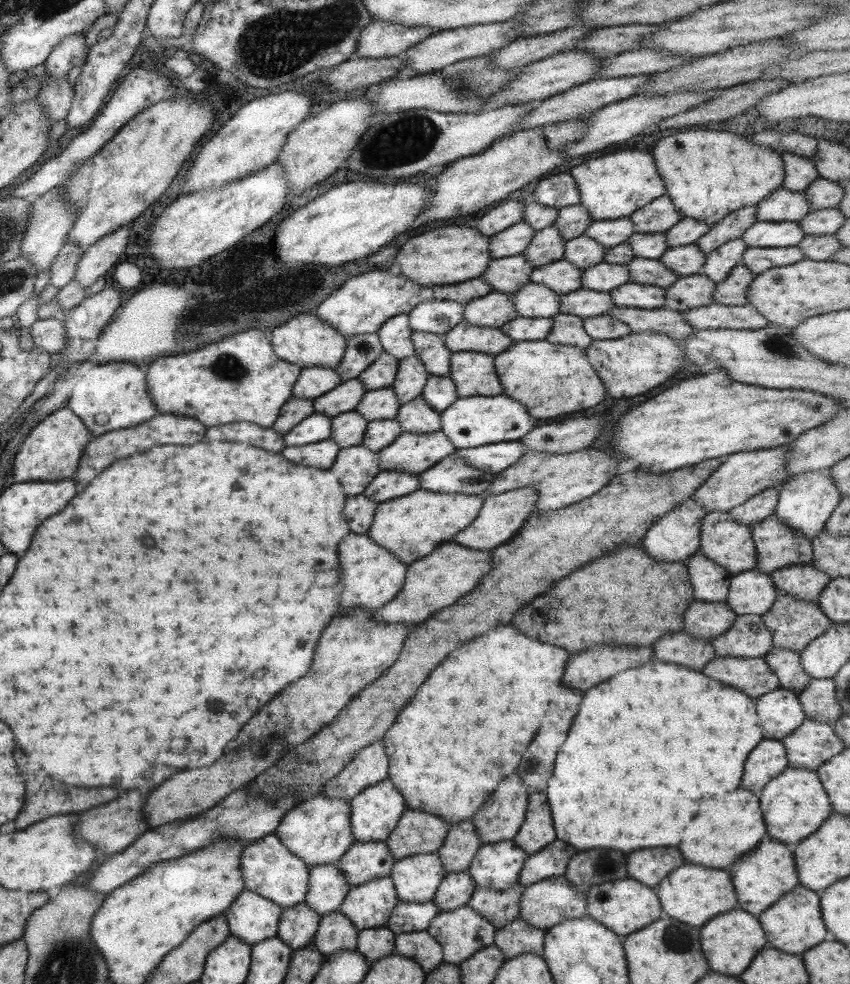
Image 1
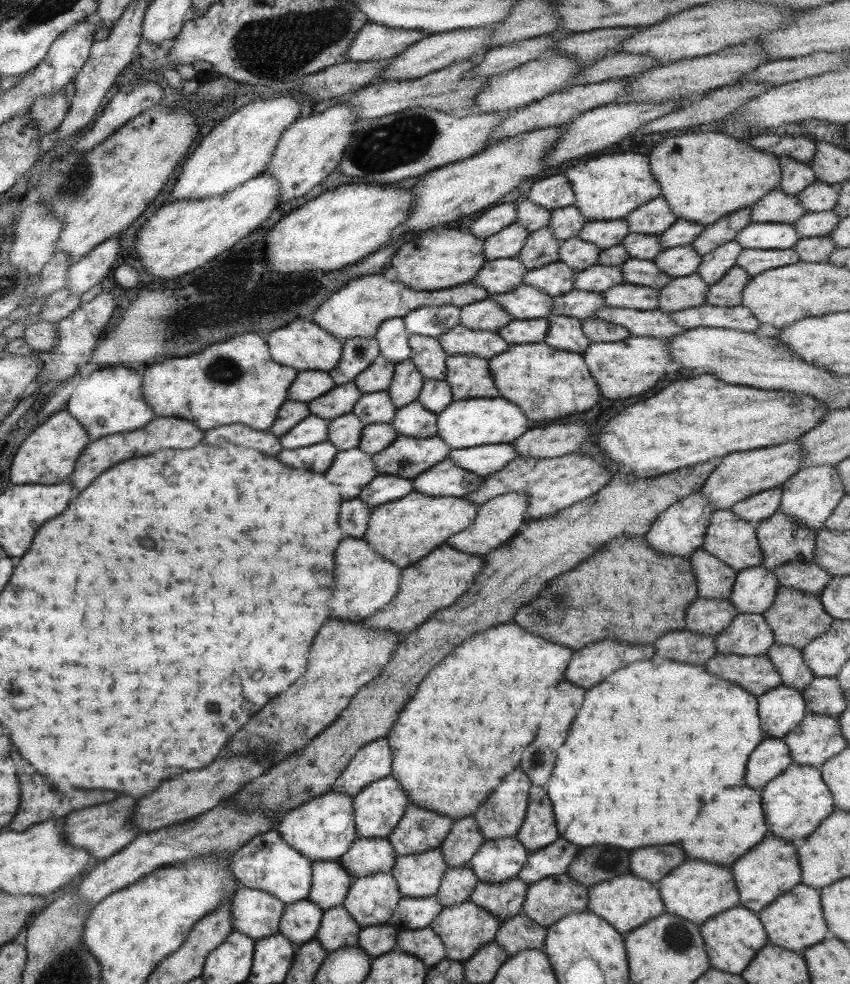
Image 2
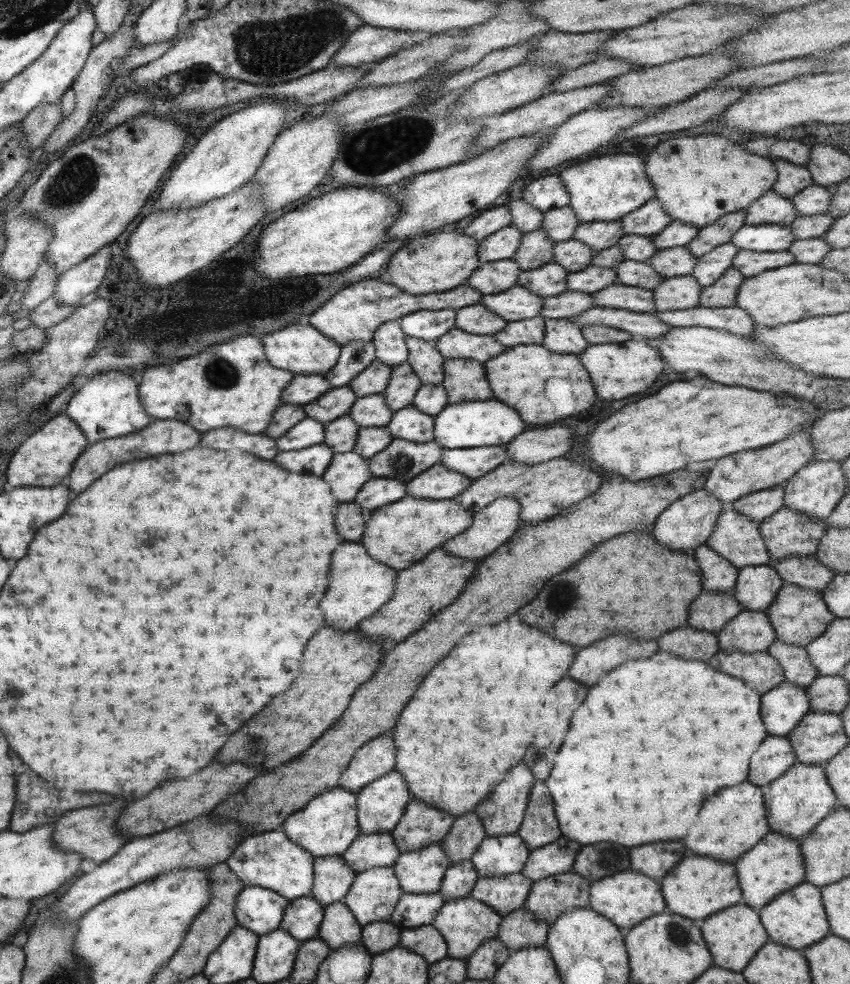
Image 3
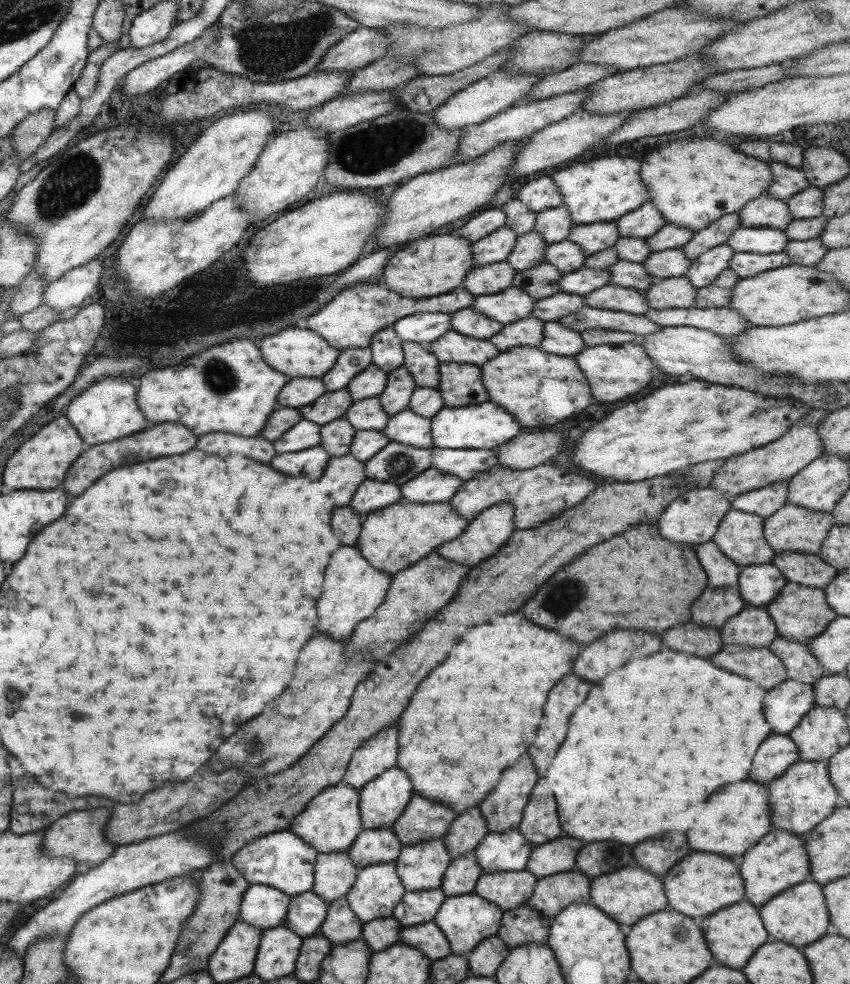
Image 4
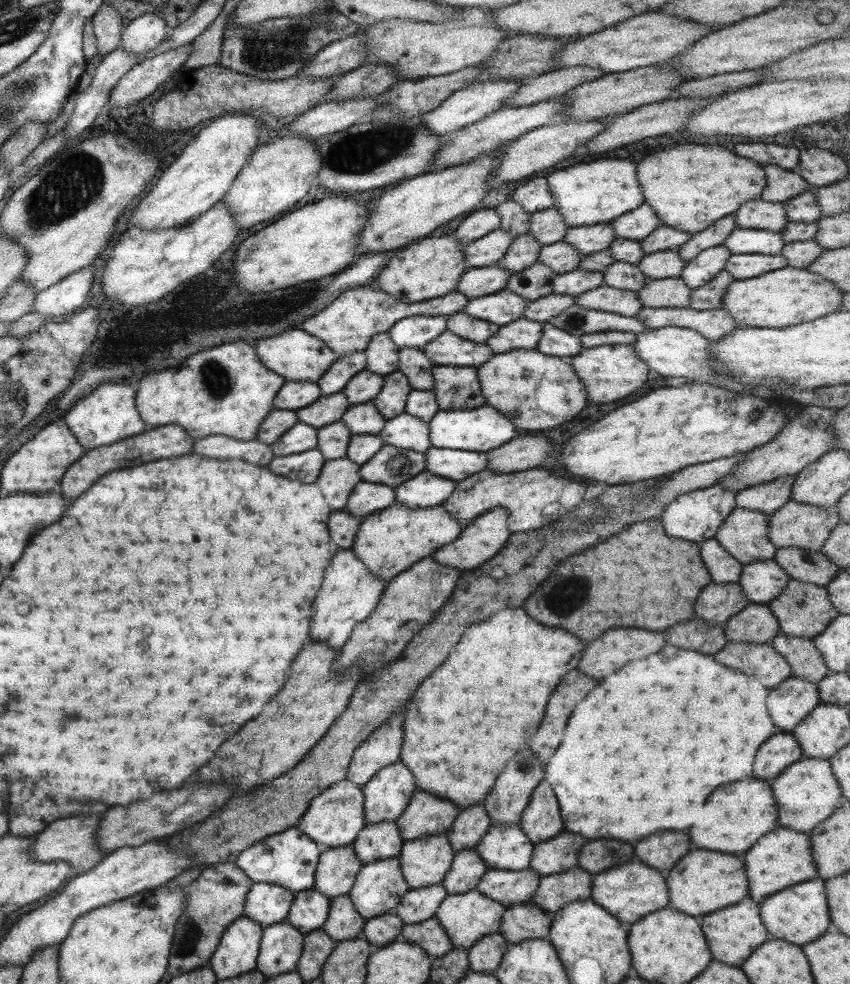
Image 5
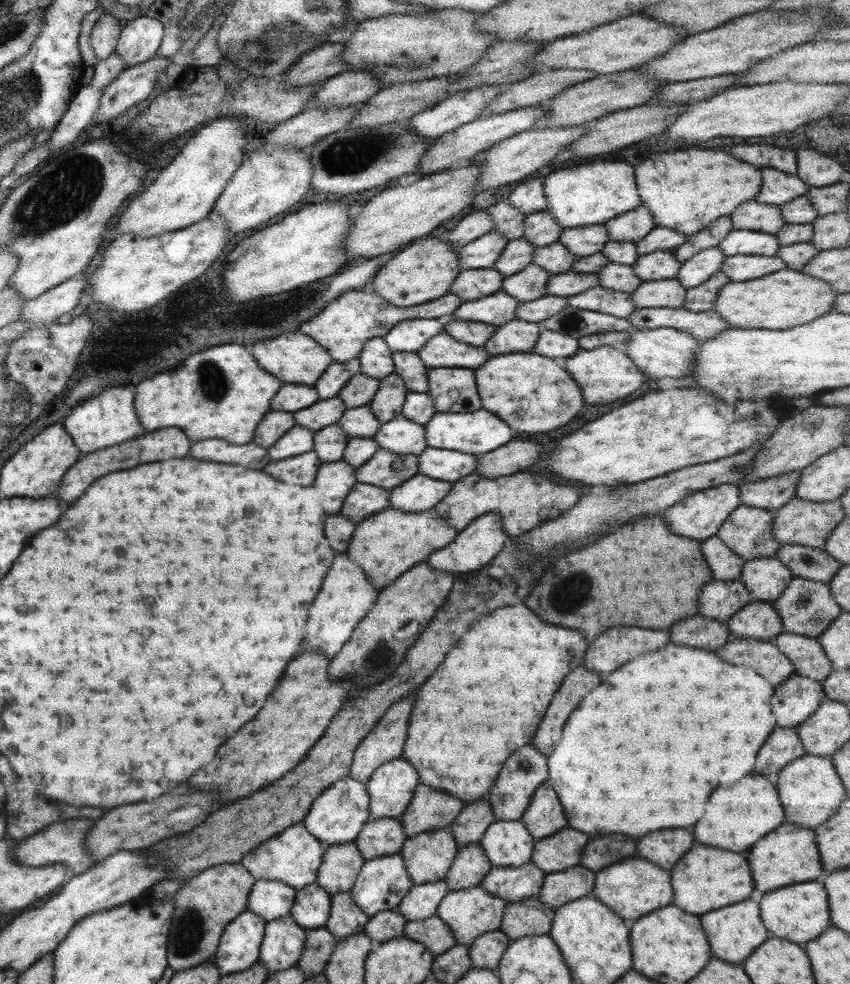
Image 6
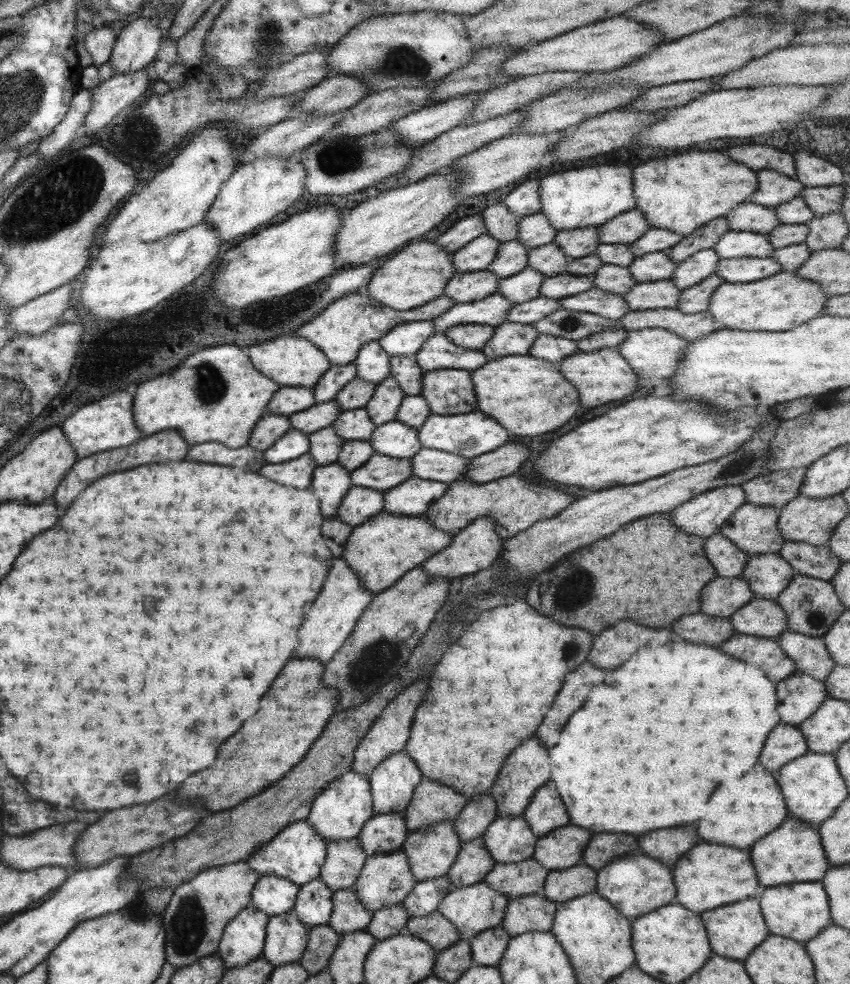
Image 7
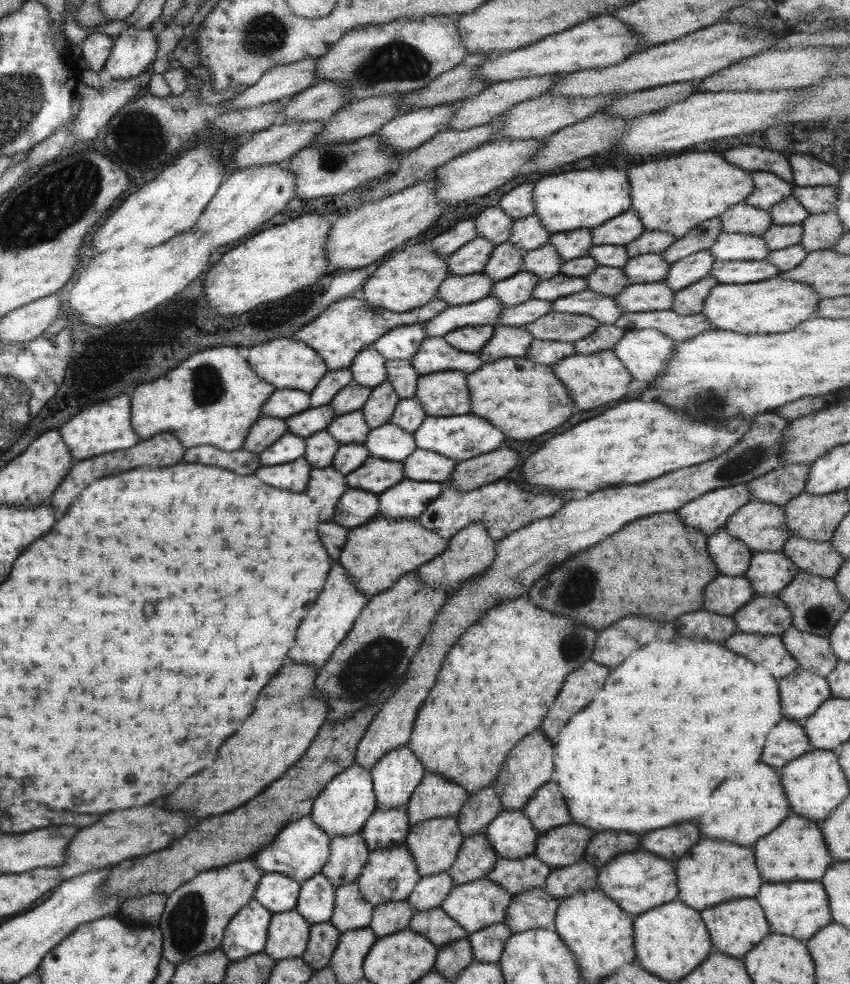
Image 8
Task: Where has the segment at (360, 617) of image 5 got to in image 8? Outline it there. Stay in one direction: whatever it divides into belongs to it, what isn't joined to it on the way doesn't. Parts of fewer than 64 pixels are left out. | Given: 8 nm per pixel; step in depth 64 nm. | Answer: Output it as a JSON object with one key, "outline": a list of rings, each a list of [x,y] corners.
{"outline":[[[333,564],[327,574],[323,592],[319,592],[311,610],[307,612],[307,616],[301,620],[301,624],[297,628],[295,648],[291,648],[287,652],[287,658],[293,662],[301,662],[301,664],[305,664],[305,662],[315,664],[317,669],[323,667],[335,647],[351,630],[353,622],[367,604],[368,599],[363,593],[355,591],[351,580],[347,580],[347,574],[343,572],[343,568],[339,564]]]}

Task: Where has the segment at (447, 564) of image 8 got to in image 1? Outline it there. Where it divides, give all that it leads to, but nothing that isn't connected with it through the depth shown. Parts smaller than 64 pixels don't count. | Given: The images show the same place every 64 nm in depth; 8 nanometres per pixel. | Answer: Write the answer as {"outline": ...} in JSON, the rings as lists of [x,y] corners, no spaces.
{"outline":[[[523,487],[486,496],[483,498],[479,514],[471,521],[470,525],[456,532],[451,541],[465,548],[491,552],[496,546],[508,541],[523,526],[526,518],[535,510],[537,499],[538,492],[533,487]]]}

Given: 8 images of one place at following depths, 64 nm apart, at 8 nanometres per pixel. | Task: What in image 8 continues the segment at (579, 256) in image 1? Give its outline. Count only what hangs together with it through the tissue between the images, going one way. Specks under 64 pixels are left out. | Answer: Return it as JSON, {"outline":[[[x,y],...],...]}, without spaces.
{"outline":[[[549,243],[535,250],[524,251],[522,257],[522,270],[531,271],[541,281],[559,274],[563,263],[562,258]]]}

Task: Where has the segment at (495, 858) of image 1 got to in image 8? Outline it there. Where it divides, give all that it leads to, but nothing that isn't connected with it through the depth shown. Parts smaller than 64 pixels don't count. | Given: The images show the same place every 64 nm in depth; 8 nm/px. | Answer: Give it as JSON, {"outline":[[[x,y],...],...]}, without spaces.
{"outline":[[[503,810],[484,829],[497,858],[517,860],[534,854],[538,835],[523,810]]]}

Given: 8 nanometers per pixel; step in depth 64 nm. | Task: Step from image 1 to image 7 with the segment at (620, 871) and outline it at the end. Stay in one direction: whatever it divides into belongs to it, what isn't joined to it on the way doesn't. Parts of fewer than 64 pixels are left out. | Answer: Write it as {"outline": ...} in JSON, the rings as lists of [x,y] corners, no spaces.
{"outline":[[[595,834],[592,836],[584,851],[581,863],[598,871],[607,863],[615,860],[617,856],[629,854],[637,848],[637,842],[633,836],[627,834]]]}

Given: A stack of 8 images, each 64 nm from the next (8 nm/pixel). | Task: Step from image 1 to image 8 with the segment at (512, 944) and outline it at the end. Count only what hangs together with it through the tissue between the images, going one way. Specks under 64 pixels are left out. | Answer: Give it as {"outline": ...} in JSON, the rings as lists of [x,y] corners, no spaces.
{"outline":[[[534,888],[512,895],[506,908],[504,923],[515,934],[532,928],[554,930],[554,917],[558,899],[549,896],[544,889]]]}

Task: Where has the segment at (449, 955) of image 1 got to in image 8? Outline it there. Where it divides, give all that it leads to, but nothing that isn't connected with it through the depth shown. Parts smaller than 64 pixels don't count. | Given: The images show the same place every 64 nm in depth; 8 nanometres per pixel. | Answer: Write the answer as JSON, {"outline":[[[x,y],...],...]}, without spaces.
{"outline":[[[484,877],[454,886],[439,907],[469,935],[489,924],[503,923],[511,897],[511,894]]]}

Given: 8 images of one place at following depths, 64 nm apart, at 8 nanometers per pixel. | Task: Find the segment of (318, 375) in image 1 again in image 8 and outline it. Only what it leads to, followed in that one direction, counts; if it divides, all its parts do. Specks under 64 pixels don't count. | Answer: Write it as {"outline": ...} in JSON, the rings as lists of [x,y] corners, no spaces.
{"outline":[[[297,389],[275,390],[263,404],[261,414],[273,418],[286,419],[310,407],[310,393]]]}

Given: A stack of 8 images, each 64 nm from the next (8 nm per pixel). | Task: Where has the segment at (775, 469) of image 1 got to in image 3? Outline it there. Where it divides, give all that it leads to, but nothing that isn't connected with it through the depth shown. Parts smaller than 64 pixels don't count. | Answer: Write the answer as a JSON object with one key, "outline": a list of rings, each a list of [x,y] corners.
{"outline":[[[810,426],[805,429],[800,428],[799,432],[793,432],[775,444],[750,451],[735,452],[731,456],[723,456],[723,458],[715,460],[716,463],[707,473],[703,488],[723,506],[730,507],[741,496],[783,484],[803,465],[807,464],[813,454],[810,436],[808,436],[809,428]]]}

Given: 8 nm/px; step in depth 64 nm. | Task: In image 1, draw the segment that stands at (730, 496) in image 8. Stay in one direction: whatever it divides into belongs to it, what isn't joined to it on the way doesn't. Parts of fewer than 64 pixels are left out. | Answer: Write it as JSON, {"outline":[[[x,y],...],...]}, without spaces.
{"outline":[[[690,497],[683,504],[665,512],[659,517],[644,534],[640,540],[640,546],[647,556],[659,562],[685,562],[689,557],[697,554],[699,548],[700,522],[703,515],[707,514],[693,499]]]}

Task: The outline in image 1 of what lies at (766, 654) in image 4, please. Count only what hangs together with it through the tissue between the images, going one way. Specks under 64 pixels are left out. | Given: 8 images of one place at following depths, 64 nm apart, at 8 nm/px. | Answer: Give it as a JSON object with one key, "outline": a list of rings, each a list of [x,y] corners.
{"outline":[[[714,657],[701,672],[713,680],[737,689],[751,700],[763,693],[779,689],[777,677],[770,671],[762,657]]]}

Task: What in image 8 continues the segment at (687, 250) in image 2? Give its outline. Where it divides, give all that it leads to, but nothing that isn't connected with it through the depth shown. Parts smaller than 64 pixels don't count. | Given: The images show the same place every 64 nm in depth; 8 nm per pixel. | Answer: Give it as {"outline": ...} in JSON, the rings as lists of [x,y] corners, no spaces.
{"outline":[[[649,253],[630,258],[622,271],[630,284],[641,284],[664,280],[669,267],[660,253]]]}

